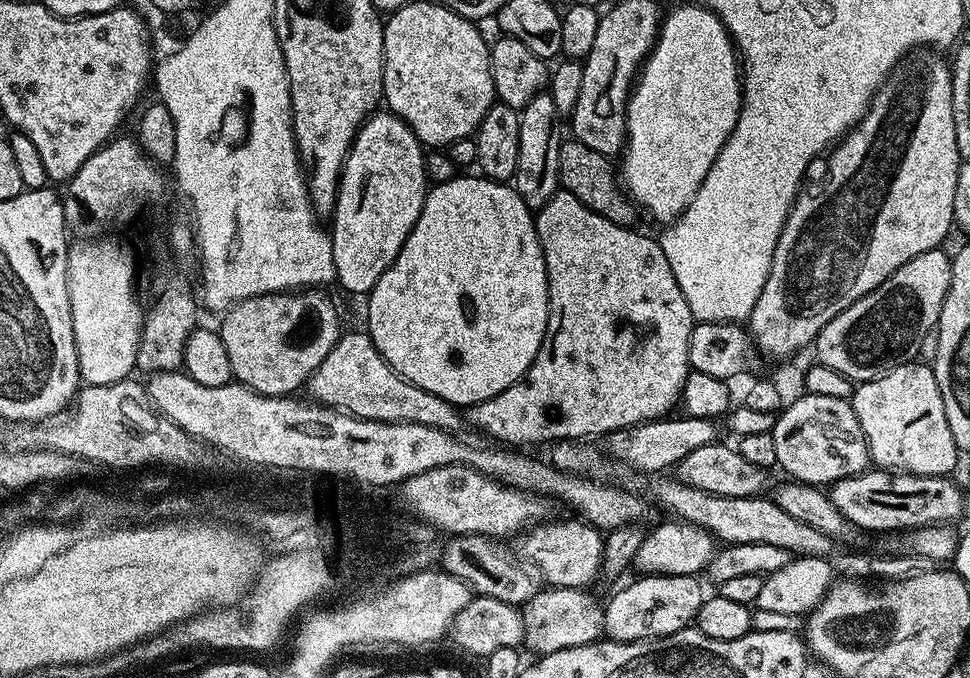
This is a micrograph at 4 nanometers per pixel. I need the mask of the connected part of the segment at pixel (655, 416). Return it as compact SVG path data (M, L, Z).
M558 190L552 195L550 199L543 204L540 209L535 213L534 216L536 222L536 233L540 239L540 245L544 251L544 261L546 262L546 274L548 275L548 325L546 326L546 334L544 335L544 341L542 346L538 350L538 354L534 358L534 362L526 370L526 374L522 374L522 378L518 378L518 382L514 382L510 386L506 386L506 390L502 390L502 394L498 394L494 398L490 398L486 402L481 404L473 404L467 409L466 420L473 424L474 427L478 428L480 431L485 432L488 436L493 436L493 441L501 442L506 446L524 446L520 444L542 444L546 440L547 442L559 442L561 440L579 440L583 441L585 438L594 438L590 436L600 436L600 438L607 437L609 432L616 432L620 428L629 428L631 424L644 424L648 420L658 420L667 417L669 413L673 411L672 408L681 403L684 394L684 383L689 374L688 359L690 358L690 334L694 327L694 321L692 318L692 311L690 306L686 302L686 298L682 294L682 290L678 286L678 278L674 278L674 270L670 270L670 262L666 258L666 254L662 250L659 239L653 238L651 240L648 236L643 236L640 232L635 232L637 229L635 227L626 224L615 224L610 222L610 218L606 218L602 214L598 214L594 210L590 210L582 203L578 198L574 198L574 194L569 192Z

